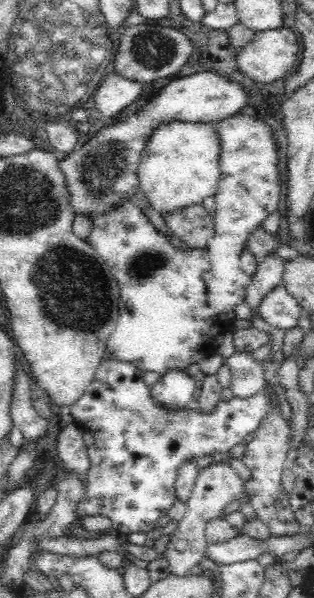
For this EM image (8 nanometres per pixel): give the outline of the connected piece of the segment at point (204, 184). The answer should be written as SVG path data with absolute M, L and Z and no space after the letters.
M171 120L161 123L150 133L146 147L142 151L138 168L139 186L151 211L157 211L165 218L169 212L191 207L193 204L210 203L216 194L220 177L221 140L215 125L211 123L189 123L183 120Z

